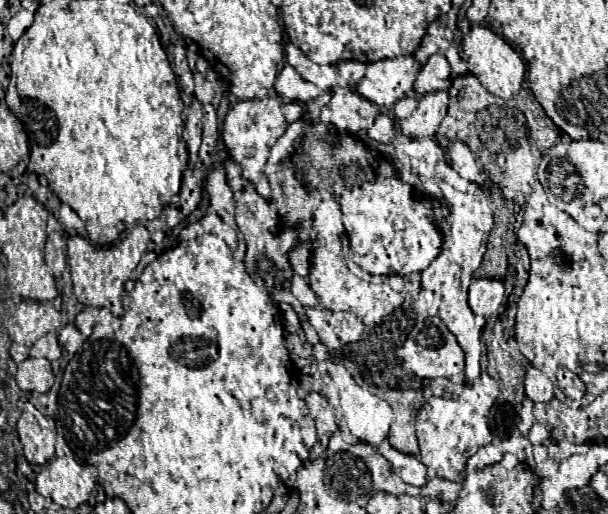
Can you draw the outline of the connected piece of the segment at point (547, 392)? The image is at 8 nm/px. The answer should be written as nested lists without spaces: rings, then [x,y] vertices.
[[[528,366],[524,378],[524,394],[530,402],[548,402],[552,398],[552,384],[542,372]]]

